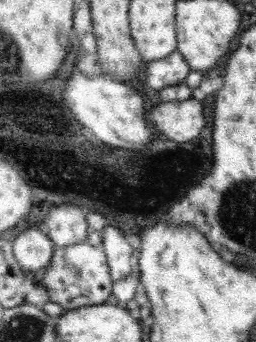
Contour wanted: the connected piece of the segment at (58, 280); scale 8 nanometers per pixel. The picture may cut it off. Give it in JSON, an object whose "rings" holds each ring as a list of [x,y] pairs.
{"rings":[[[87,241],[65,247],[55,246],[50,264],[50,269],[40,273],[42,286],[47,290],[49,300],[60,304],[63,310],[97,305],[110,298],[114,282],[110,276],[107,256],[100,246],[92,246]]]}

